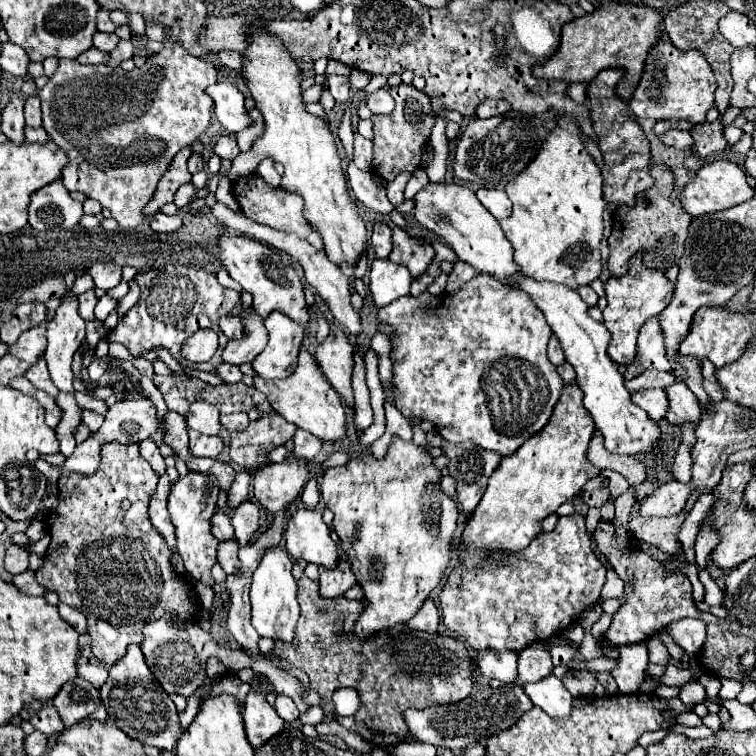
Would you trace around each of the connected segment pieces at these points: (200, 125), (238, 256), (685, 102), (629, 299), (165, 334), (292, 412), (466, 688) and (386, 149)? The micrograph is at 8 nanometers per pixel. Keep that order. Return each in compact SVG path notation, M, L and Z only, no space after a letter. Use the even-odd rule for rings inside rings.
M165 41L163 45L165 49L161 53L151 55L141 69L133 71L123 71L121 67L111 69L109 65L81 65L75 59L59 59L59 69L39 91L43 129L69 157L69 163L61 171L63 185L69 191L79 189L87 197L97 199L113 213L123 229L135 229L143 223L143 209L153 199L167 165L183 147L191 147L211 121L211 97L205 89L217 83L217 69L213 63L189 55L179 43Z
M221 237L219 249L223 267L247 293L253 295L253 309L259 317L265 319L271 311L279 311L309 331L309 307L305 303L303 283L295 267L283 259L283 253L249 237Z
M663 35L645 61L645 71L629 101L629 109L641 119L685 119L697 125L705 121L707 111L713 107L715 89L717 83L705 57L699 51L677 51Z
M639 253L629 261L629 271L625 275L607 279L605 291L607 291L607 307L603 309L603 325L611 333L607 353L615 363L629 365L635 361L635 343L639 329L647 319L659 315L663 307L667 307L667 303L673 299L675 285L667 279L665 271L645 267L643 253Z
M167 265L161 269L149 269L145 273L139 273L137 283L141 287L141 297L137 305L133 305L123 319L117 323L117 327L111 331L111 335L105 337L107 343L121 343L129 349L133 357L141 357L145 351L153 351L157 347L167 349L183 367L193 367L193 369L205 369L211 371L217 363L221 363L221 351L223 347L217 349L215 357L207 363L191 363L185 361L179 353L183 341L191 337L199 327L211 327L219 335L219 317L227 313L239 313L241 311L241 295L233 289L223 287L217 281L215 273L195 269L195 267L185 267L185 265Z
M301 347L299 353L299 365L295 369L295 375L289 375L287 379L261 379L255 377L255 389L259 389L271 403L271 407L283 415L289 423L309 431L311 435L319 437L323 443L337 445L345 437L345 409L337 395L337 391L327 383L327 379L321 375L315 359L311 353Z
M305 575L297 579L297 587L301 617L297 623L295 639L291 643L275 643L273 651L277 657L307 673L311 689L321 695L321 709L325 715L335 715L335 705L331 697L337 689L357 689L361 699L357 715L335 715L335 721L359 733L365 741L369 741L371 737L369 743L375 743L377 747L401 743L409 737L409 729L403 721L405 709L425 709L435 703L457 703L471 693L473 663L463 641L439 633L429 635L421 631L411 631L407 625L381 631L373 639L361 641L351 635L351 627L355 625L365 607L363 601L347 601L345 597L325 601L319 597L319 583L311 581ZM339 617L345 619L345 627L343 635L337 637L333 629Z
M399 85L389 89L395 99L395 109L391 115L373 115L373 173L391 183L403 171L415 171L421 163L421 149L429 141L431 127L435 123L435 115L431 113L429 97L423 91L413 89L411 85Z

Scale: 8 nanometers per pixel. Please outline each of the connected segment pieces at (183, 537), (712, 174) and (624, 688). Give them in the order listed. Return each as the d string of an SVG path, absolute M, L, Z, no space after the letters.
M189 471L189 475L179 477L169 493L169 513L171 523L175 527L177 537L177 551L185 561L185 569L205 585L213 587L215 581L211 577L211 567L217 563L217 545L219 541L211 535L211 515L217 511L217 495L221 487L217 485L215 477L203 475L197 471Z
M713 161L713 163L703 165L697 171L697 175L683 189L679 201L681 201L681 205L687 213L697 217L697 215L717 213L717 211L735 207L735 205L751 199L751 197L753 197L753 187L749 185L749 179L747 179L745 171L737 163L733 163L733 161Z
M647 643L621 647L619 653L621 653L619 655L621 665L617 669L613 669L611 673L613 673L621 693L635 693L635 691L639 691L639 687L645 679L645 669L649 663Z

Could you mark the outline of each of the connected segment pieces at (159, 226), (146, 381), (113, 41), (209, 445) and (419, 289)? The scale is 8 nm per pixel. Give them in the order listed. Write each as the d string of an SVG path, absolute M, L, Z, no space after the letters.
M157 213L151 219L151 229L157 233L169 233L169 231L177 231L181 227L181 219L177 215L165 215L165 213Z
M142 376L141 386L144 393L157 407L157 418L159 419L159 423L161 423L165 413L167 412L167 406L165 404L162 394L154 385L152 379L149 377Z
M95 33L95 47L105 51L105 53L111 53L119 43L119 37L113 33Z
M189 431L189 451L193 457L217 457L223 449L221 437L211 435L199 435L197 431Z
M427 273L423 277L419 277L419 279L413 279L413 283L411 283L411 295L423 293L431 285L431 281L433 281L433 277L427 275Z

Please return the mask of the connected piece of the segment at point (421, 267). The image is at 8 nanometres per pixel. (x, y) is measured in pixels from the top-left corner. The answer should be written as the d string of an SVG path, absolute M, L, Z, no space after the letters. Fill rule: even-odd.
M393 229L393 251L389 259L393 263L405 265L413 277L419 277L427 271L435 257L435 251L429 243L419 243L417 237L407 235L403 229Z

